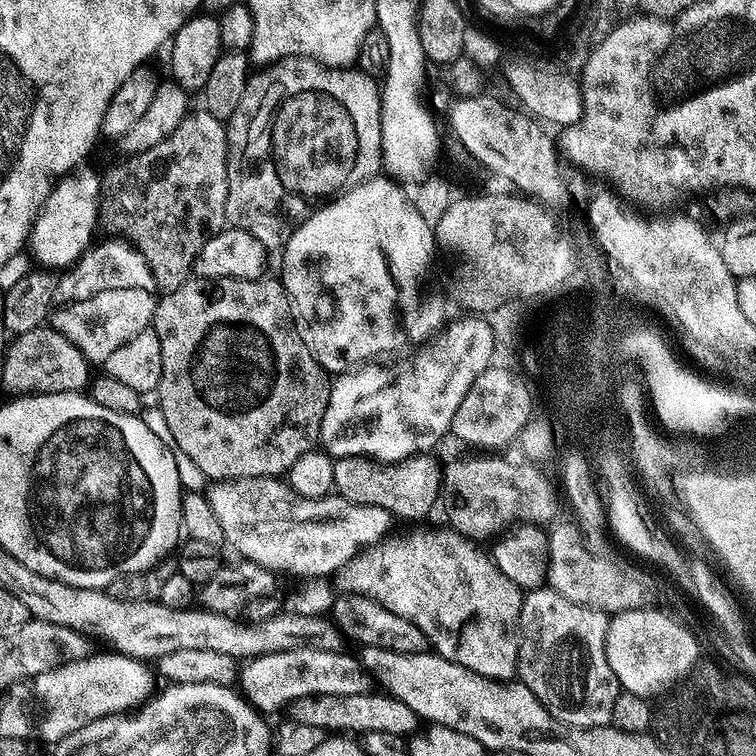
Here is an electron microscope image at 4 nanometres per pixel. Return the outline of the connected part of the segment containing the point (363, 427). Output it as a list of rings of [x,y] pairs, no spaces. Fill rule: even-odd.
[[[380,362],[365,363],[355,370],[337,375],[332,380],[326,414],[322,418],[319,447],[333,458],[366,456],[381,462],[395,462],[404,460],[407,456],[431,453],[432,447],[444,435],[446,437],[449,435],[454,414],[458,410],[458,406],[462,406],[462,398],[466,398],[470,386],[474,386],[474,382],[478,378],[478,370],[462,372],[462,374],[468,374],[464,378],[452,376],[454,372],[446,370],[442,374],[444,376],[442,380],[438,378],[436,382],[426,382],[428,380],[428,376],[426,376],[426,378],[422,378],[424,382],[420,382],[418,386],[412,386],[414,382],[408,382],[408,378],[406,378],[406,382],[398,382],[398,369],[395,366],[383,368],[382,365],[376,363]]]

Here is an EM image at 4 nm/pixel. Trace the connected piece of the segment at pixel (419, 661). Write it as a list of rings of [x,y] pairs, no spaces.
[[[365,647],[363,652],[362,663],[374,677],[375,683],[379,687],[381,684],[384,687],[381,689],[387,695],[410,706],[410,710],[414,710],[416,717],[428,724],[446,722],[446,727],[450,728],[452,718],[458,716],[458,708],[462,708],[462,714],[464,714],[464,708],[466,710],[470,708],[468,692],[472,690],[472,686],[476,684],[478,690],[484,690],[490,696],[488,710],[490,710],[492,722],[496,724],[496,730],[492,730],[492,734],[484,738],[488,742],[489,750],[493,746],[498,746],[498,754],[506,754],[506,746],[522,746],[524,742],[520,742],[520,736],[522,734],[530,736],[528,732],[540,728],[542,718],[547,713],[547,710],[542,708],[534,698],[534,694],[530,694],[525,684],[505,682],[501,688],[496,688],[496,680],[494,680],[494,686],[492,686],[492,681],[486,684],[486,676],[484,676],[484,682],[480,682],[480,676],[466,670],[466,666],[458,666],[435,654],[406,656],[401,652],[391,652],[389,648],[369,647]]]

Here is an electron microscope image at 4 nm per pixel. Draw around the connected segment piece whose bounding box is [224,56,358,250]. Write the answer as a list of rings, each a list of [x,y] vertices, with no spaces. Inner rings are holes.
[[[288,56],[285,60],[277,60],[274,64],[269,64],[263,70],[257,71],[257,74],[249,75],[248,85],[246,90],[242,94],[242,102],[238,102],[238,110],[234,110],[234,114],[226,122],[226,128],[234,128],[236,130],[242,130],[244,126],[244,140],[242,140],[242,148],[240,148],[240,156],[236,156],[236,168],[234,168],[234,162],[228,162],[228,193],[226,194],[226,214],[224,215],[227,227],[237,228],[238,230],[246,230],[246,234],[254,234],[254,238],[258,238],[258,242],[262,242],[262,246],[269,250],[283,249],[284,243],[294,234],[296,228],[286,228],[284,226],[284,220],[278,220],[278,202],[282,202],[286,196],[286,200],[290,200],[290,196],[304,196],[302,192],[292,192],[288,188],[284,188],[284,180],[280,178],[294,178],[294,174],[284,174],[280,176],[278,174],[278,160],[276,156],[276,150],[266,150],[266,146],[274,146],[274,138],[266,138],[268,134],[272,134],[272,130],[268,130],[268,124],[276,124],[278,122],[278,114],[282,112],[288,112],[288,106],[292,102],[300,102],[302,96],[306,94],[314,94],[314,96],[322,96],[322,106],[316,106],[316,104],[308,104],[310,108],[314,106],[316,110],[320,110],[320,118],[322,118],[322,138],[324,142],[328,142],[328,150],[322,150],[322,152],[328,152],[330,158],[318,158],[318,172],[314,178],[314,186],[308,190],[308,192],[320,192],[322,198],[326,202],[326,192],[329,192],[334,198],[334,190],[338,190],[336,186],[344,180],[350,164],[358,164],[354,160],[354,146],[356,146],[356,136],[353,136],[352,123],[347,118],[347,112],[344,112],[343,108],[340,108],[340,100],[336,100],[336,96],[348,96],[348,100],[352,100],[352,70],[348,68],[329,68],[326,64],[319,64],[317,60],[308,60],[305,56]],[[266,180],[272,180],[274,186],[264,186]]]

